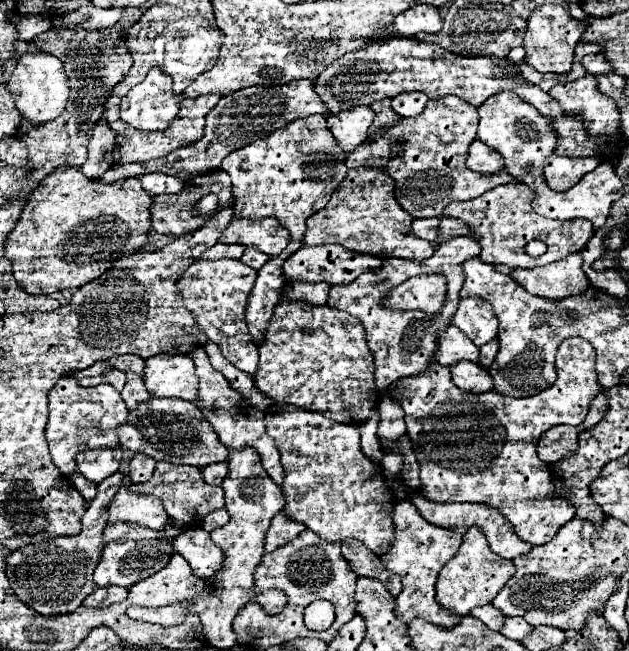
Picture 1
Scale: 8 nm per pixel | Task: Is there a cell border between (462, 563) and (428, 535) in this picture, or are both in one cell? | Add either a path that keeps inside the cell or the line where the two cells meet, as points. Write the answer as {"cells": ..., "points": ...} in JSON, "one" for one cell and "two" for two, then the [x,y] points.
{"cells":"two","points":[[461,618],[439,608],[438,602],[435,602],[435,586],[440,571],[442,571],[450,559],[453,559],[458,554],[463,543],[463,536]]}

